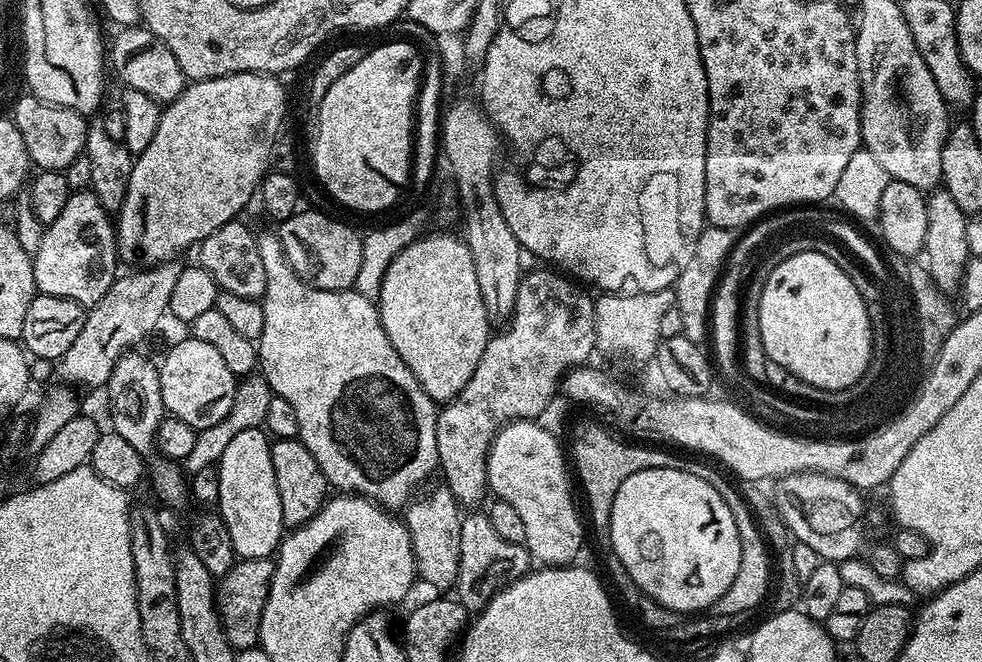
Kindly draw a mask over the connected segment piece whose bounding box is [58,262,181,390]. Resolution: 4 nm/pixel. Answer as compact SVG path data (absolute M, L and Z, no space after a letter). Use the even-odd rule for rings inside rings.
M165 262L129 271L132 272L129 276L124 276L124 274L117 275L116 280L110 286L110 290L106 290L106 294L102 294L100 301L87 309L84 325L80 333L78 333L78 338L74 338L74 343L71 344L70 350L66 350L66 354L60 356L58 367L60 367L61 378L59 379L68 386L81 384L84 388L103 389L112 375L114 366L116 366L120 356L129 350L135 349L138 346L135 344L142 343L159 326L160 319L166 316L170 293L174 291L174 286L178 283L180 270L181 265L179 263Z

